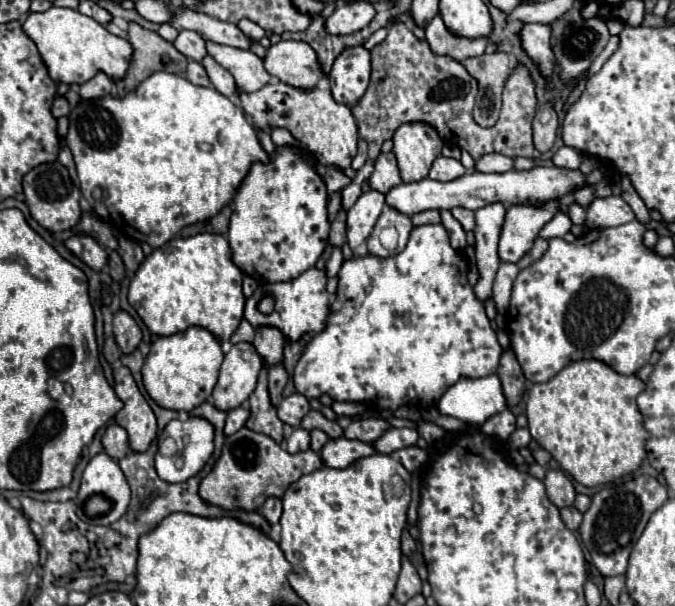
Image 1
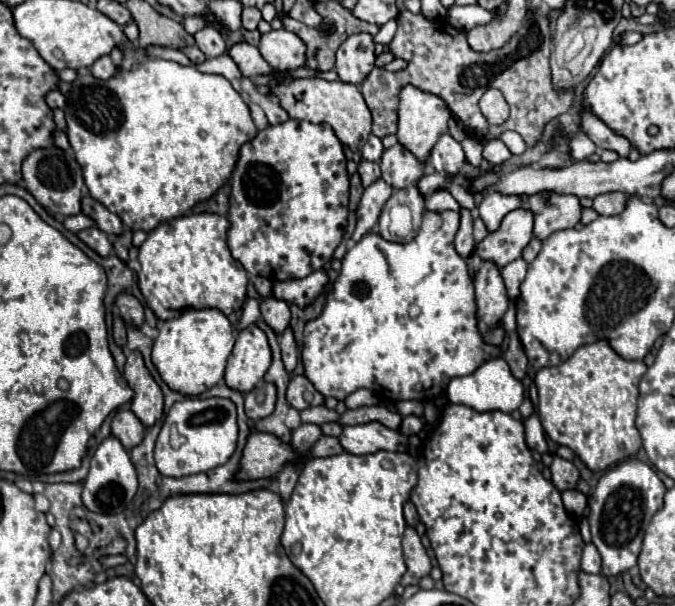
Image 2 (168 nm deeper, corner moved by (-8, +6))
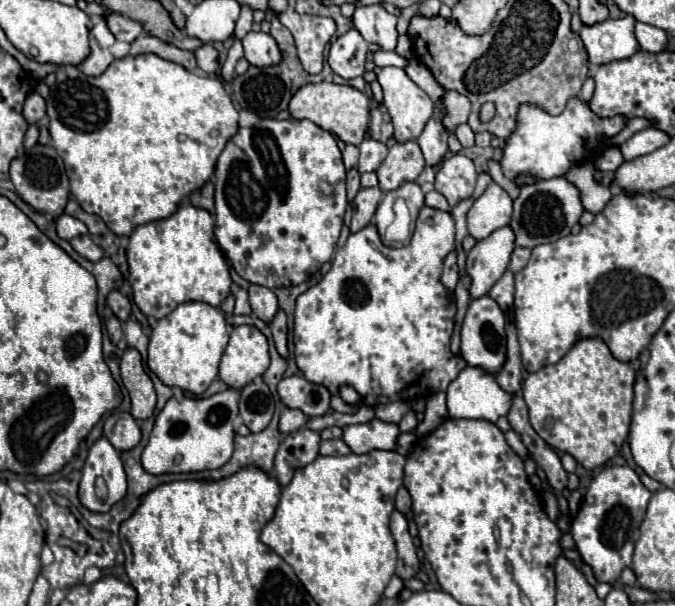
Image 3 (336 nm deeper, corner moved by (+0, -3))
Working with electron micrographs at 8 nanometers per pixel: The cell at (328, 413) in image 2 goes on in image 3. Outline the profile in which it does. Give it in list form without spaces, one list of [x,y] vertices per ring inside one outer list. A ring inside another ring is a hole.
[[[286,408],[280,416],[280,432],[284,434],[290,434],[290,432],[296,432],[298,428],[302,428],[306,424],[306,416],[300,412],[300,410],[292,410],[292,408]]]

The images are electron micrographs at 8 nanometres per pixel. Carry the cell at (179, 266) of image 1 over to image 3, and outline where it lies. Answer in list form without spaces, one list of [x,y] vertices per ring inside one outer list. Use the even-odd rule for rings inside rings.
[[[184,200],[178,210],[164,218],[136,226],[126,246],[128,274],[136,306],[154,318],[164,318],[178,304],[198,300],[220,306],[230,294],[230,268],[214,240],[214,218],[208,210]]]

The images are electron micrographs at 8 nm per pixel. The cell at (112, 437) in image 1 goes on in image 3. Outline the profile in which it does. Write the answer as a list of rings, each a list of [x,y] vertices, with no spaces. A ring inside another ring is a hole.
[[[114,412],[104,420],[104,436],[118,450],[130,450],[138,446],[142,434],[130,412]]]

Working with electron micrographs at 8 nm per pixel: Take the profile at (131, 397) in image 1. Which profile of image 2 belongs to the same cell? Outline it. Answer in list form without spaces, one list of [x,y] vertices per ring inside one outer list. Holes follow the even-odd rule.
[[[140,351],[130,353],[124,367],[124,377],[128,385],[134,389],[134,399],[130,407],[132,413],[142,421],[144,427],[152,427],[162,417],[164,399],[158,383],[146,369]]]

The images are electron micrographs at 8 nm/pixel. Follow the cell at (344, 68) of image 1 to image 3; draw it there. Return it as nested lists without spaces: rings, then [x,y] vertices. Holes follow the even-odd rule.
[[[356,28],[338,36],[328,52],[330,68],[344,80],[364,74],[364,62],[368,54],[368,44]]]

